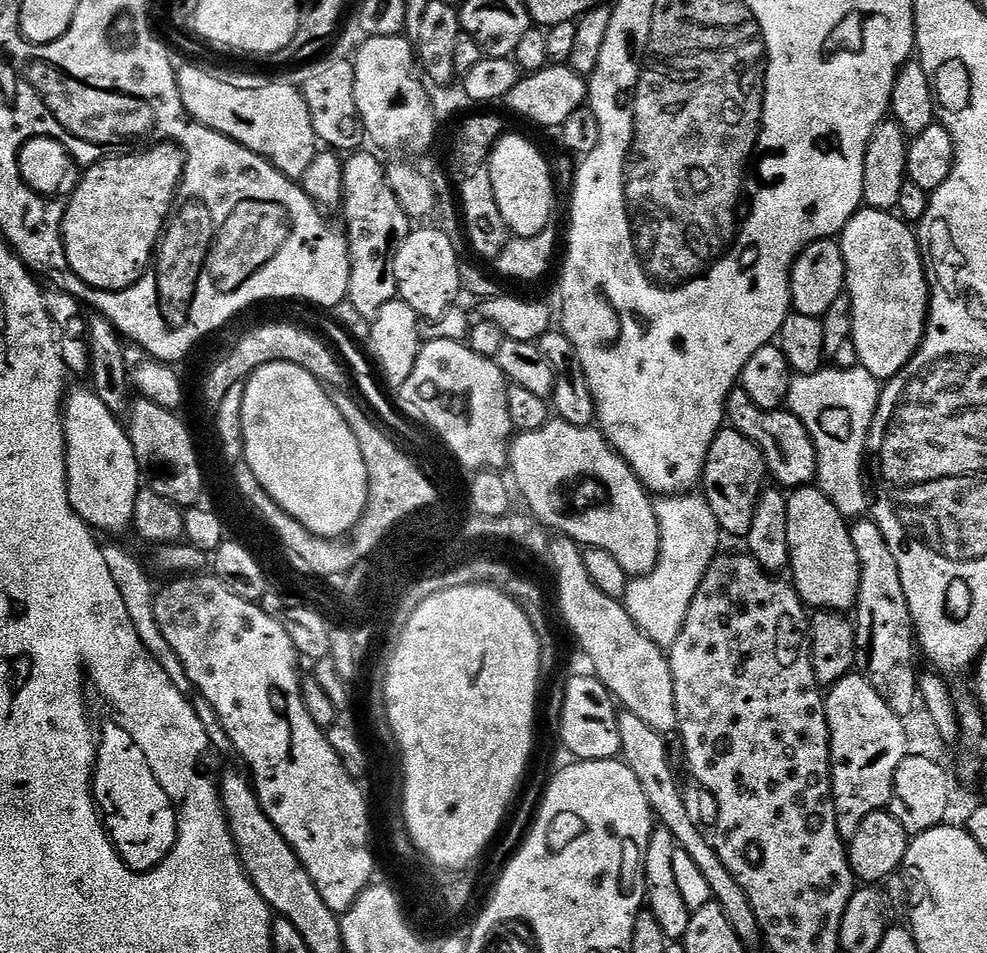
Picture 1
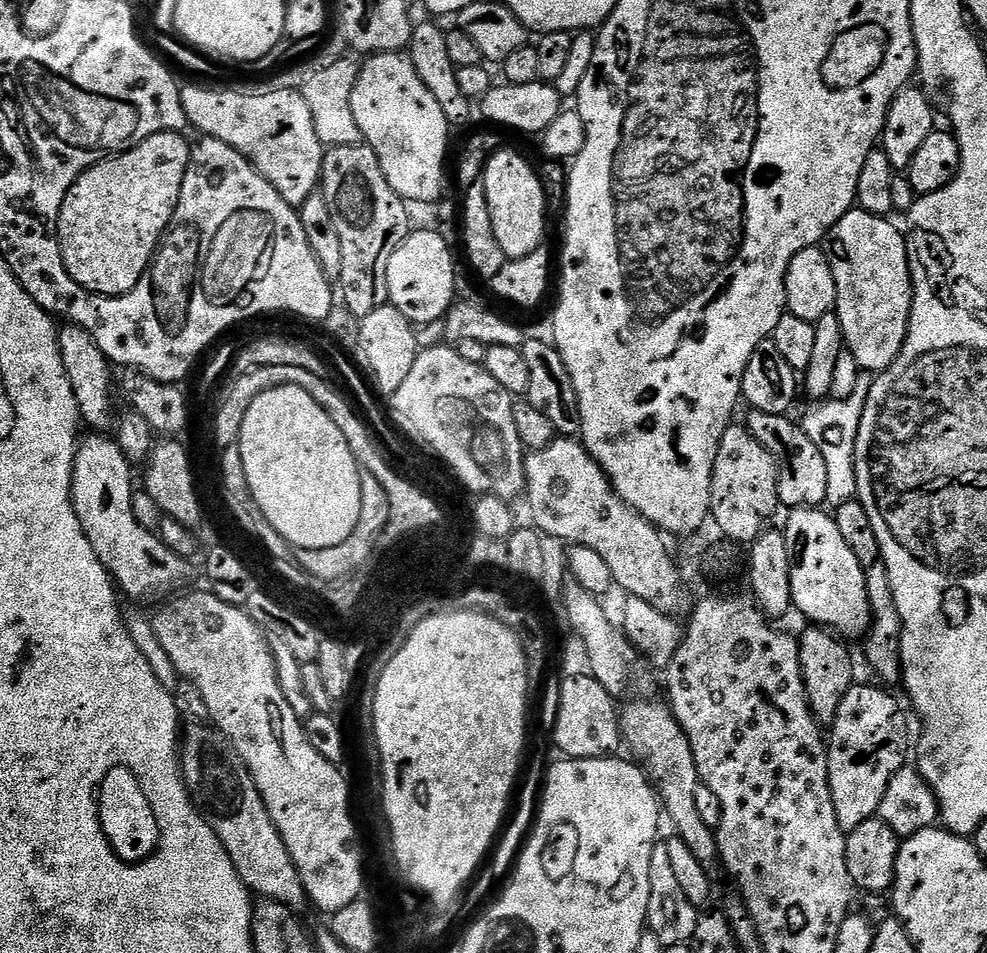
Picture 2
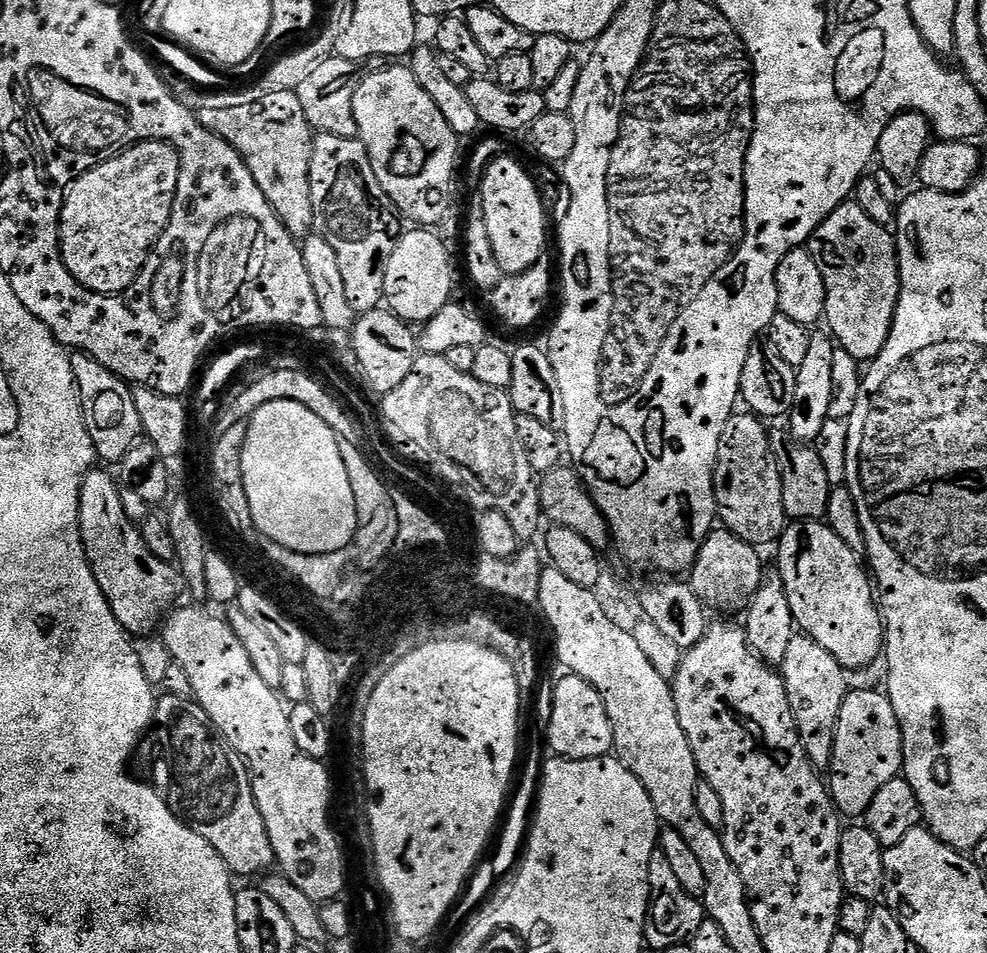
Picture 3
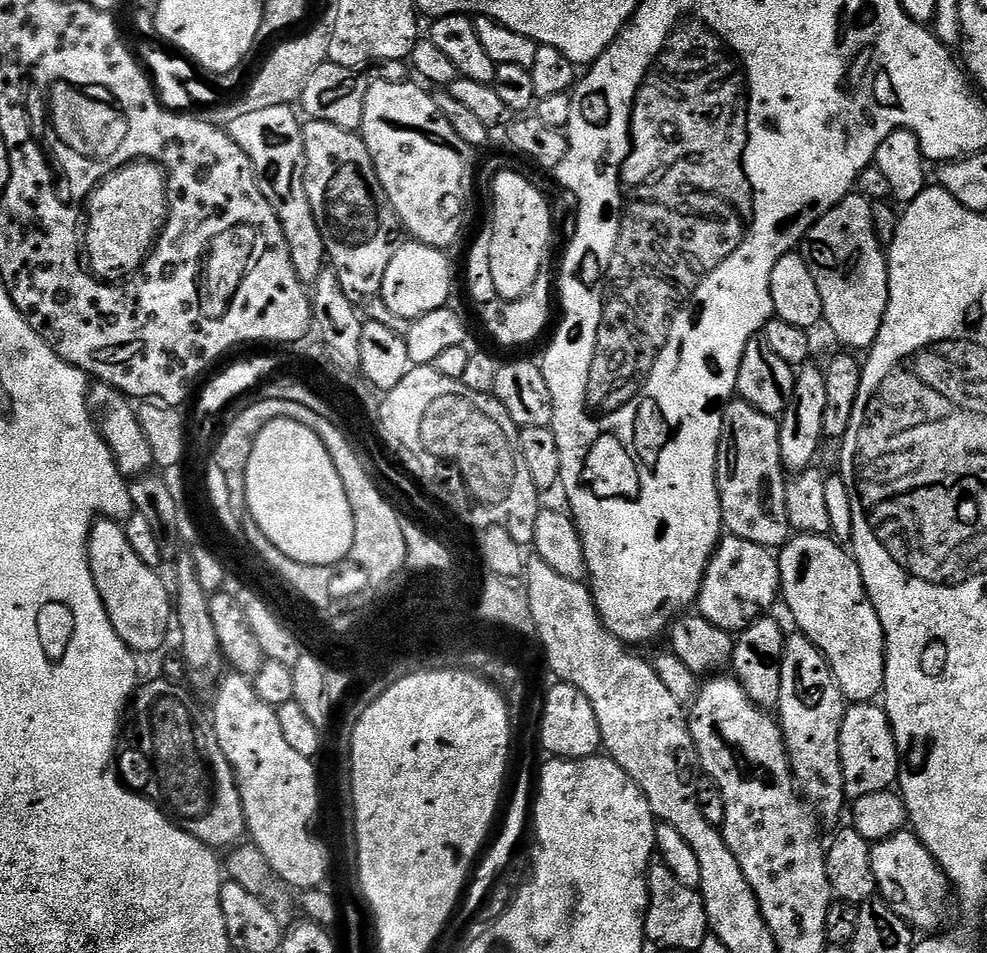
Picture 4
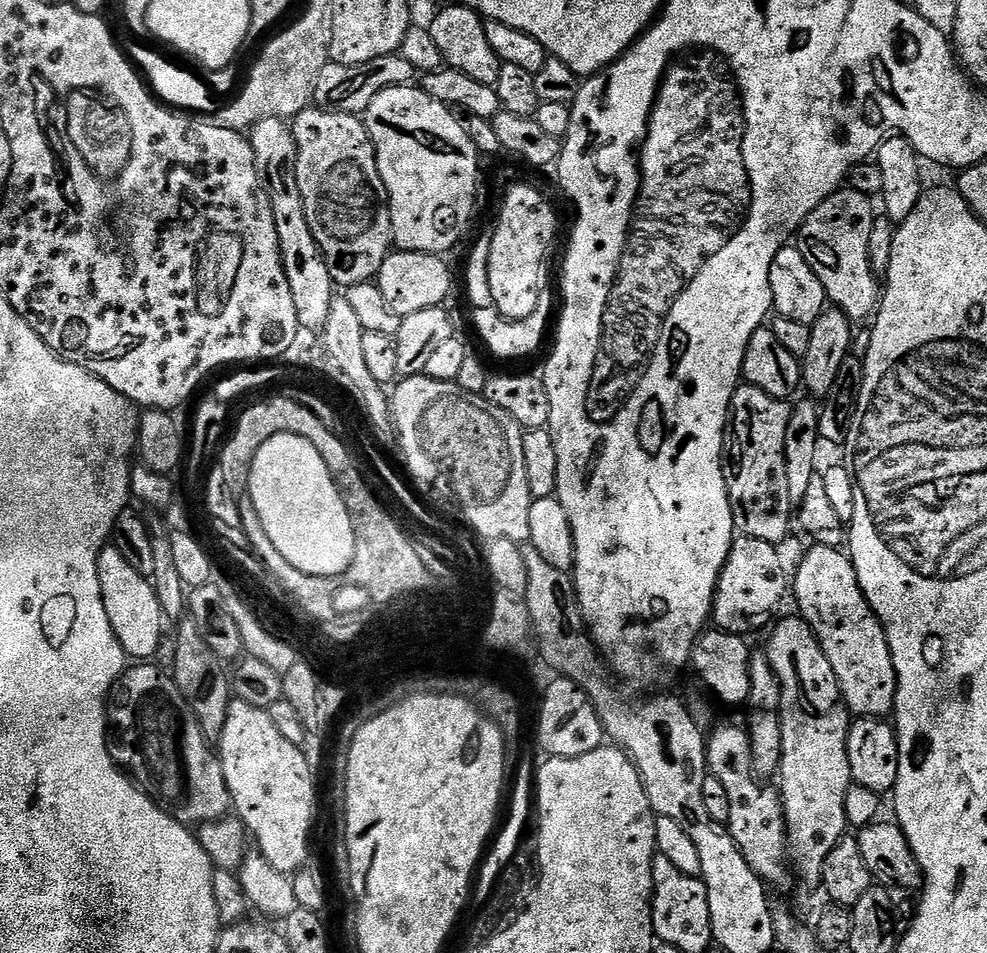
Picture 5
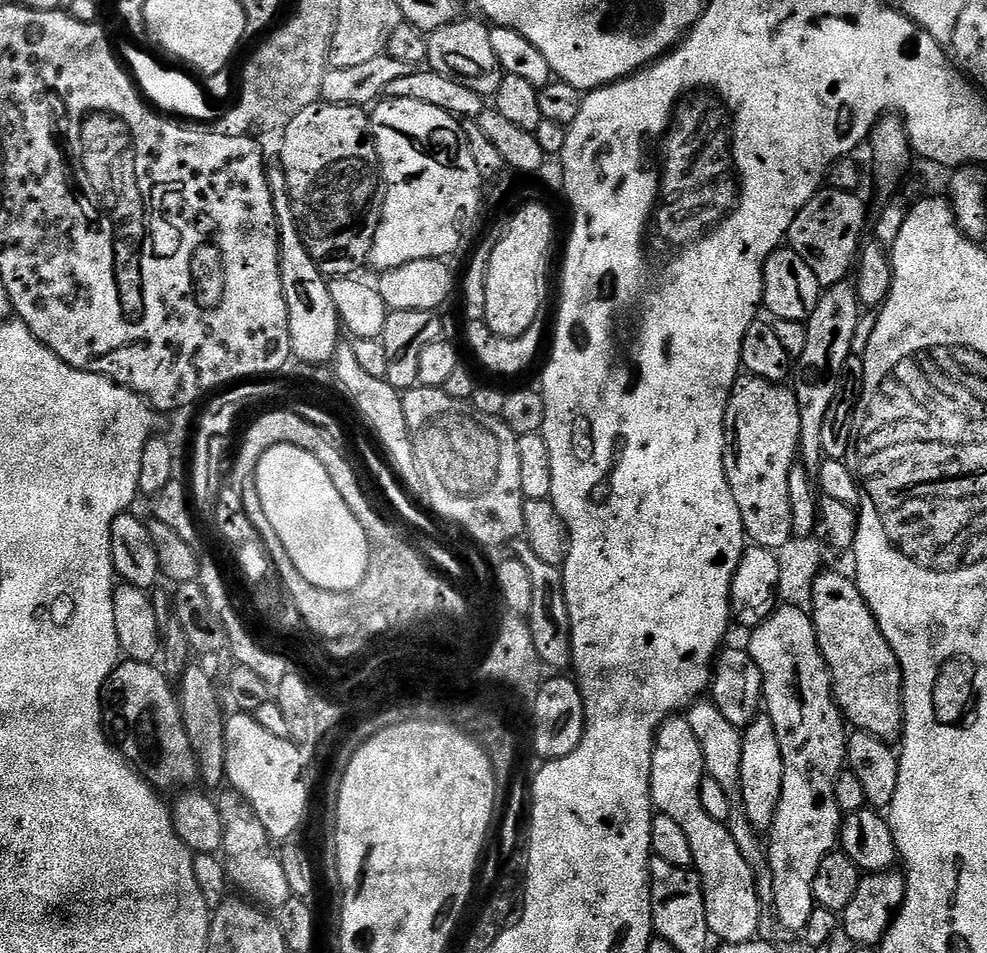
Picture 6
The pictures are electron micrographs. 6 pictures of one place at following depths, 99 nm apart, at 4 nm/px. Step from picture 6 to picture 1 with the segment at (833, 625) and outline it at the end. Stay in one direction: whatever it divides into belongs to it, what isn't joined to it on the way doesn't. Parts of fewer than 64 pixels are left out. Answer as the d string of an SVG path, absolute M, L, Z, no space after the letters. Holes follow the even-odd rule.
M819 487L797 488L788 496L788 525L791 583L805 605L812 610L847 613L855 609L860 567L849 521L826 498Z

